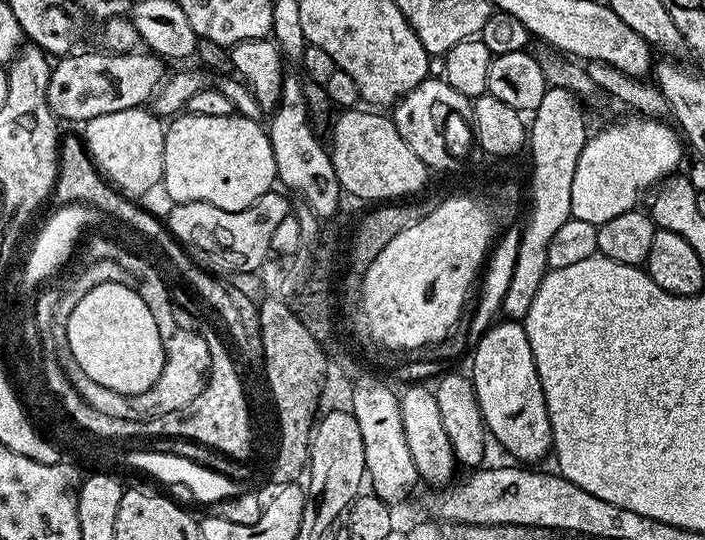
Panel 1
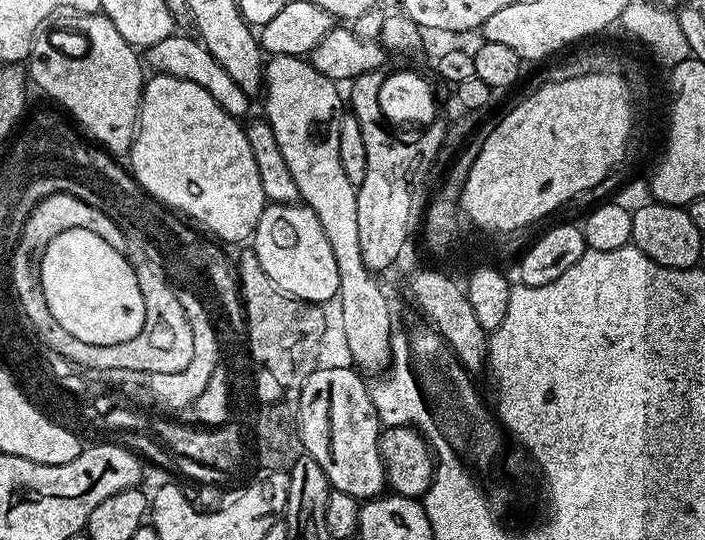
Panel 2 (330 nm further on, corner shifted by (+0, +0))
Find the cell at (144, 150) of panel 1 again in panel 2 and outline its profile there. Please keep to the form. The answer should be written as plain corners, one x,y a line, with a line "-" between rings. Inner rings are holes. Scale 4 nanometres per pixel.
76,14
71,18
73,20
70,21
70,27
78,30
78,34
82,34
88,53
85,56
61,54
52,49
50,39
33,39
32,52
26,61
27,75
33,85
36,83
50,99
57,100
97,140
92,139
97,145
103,146
112,154
127,153
132,147
133,140
136,139
140,96
144,93
146,83
141,57
138,55
137,49
128,44
126,38
122,38
122,34
118,34
118,30
114,30
114,22
110,22
110,18
106,18
102,14

